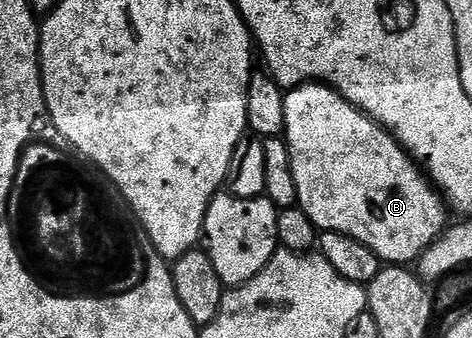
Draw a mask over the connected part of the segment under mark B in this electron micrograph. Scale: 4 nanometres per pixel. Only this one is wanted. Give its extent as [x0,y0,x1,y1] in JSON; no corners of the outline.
[284,83,448,267]

